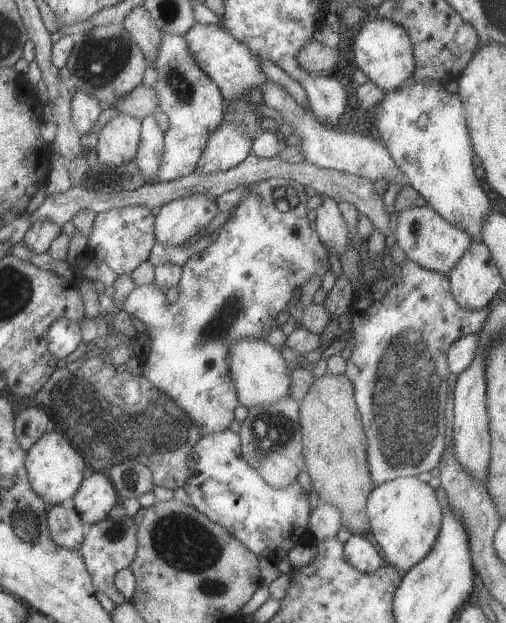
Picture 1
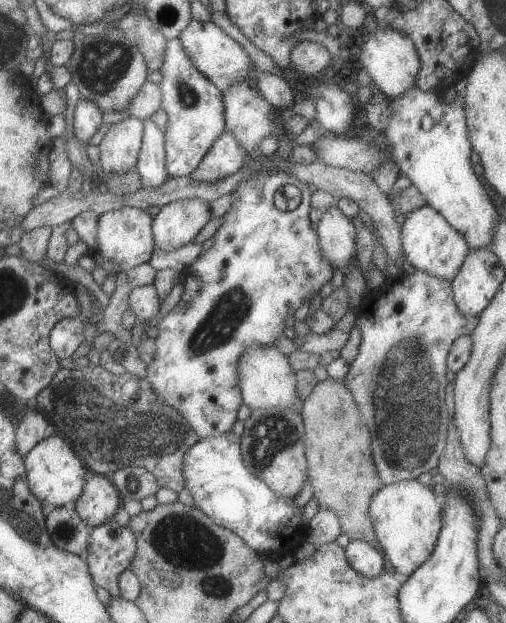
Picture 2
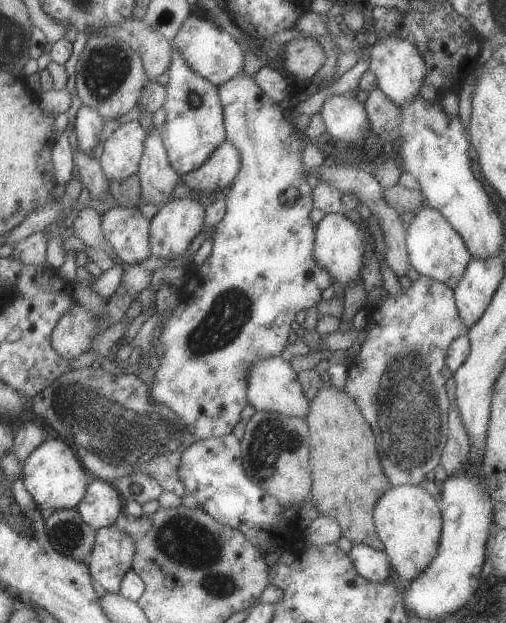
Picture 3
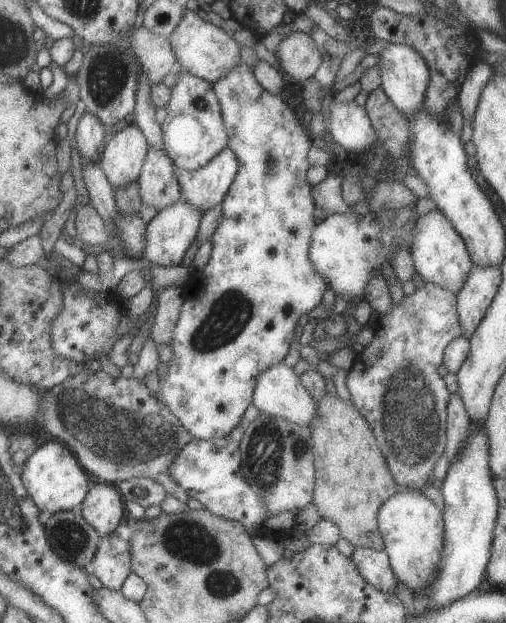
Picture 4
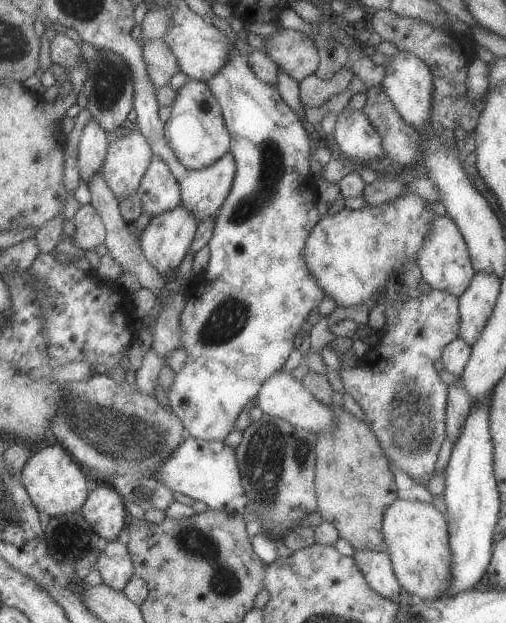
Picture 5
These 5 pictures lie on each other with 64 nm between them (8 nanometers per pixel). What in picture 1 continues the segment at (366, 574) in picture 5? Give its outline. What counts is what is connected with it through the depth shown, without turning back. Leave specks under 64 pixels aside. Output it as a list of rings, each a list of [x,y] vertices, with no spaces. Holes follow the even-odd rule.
[[[353,534],[345,544],[343,544],[343,554],[345,554],[345,562],[355,568],[357,572],[363,574],[371,574],[373,570],[381,568],[381,556],[377,552],[379,548],[375,548],[367,538],[363,538],[361,534]]]

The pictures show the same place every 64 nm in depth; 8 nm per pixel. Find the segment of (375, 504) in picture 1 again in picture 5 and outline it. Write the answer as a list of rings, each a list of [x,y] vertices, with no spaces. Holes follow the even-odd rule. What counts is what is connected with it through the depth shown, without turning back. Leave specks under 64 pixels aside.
[[[393,500],[385,506],[381,516],[381,534],[387,546],[387,556],[399,586],[421,600],[439,600],[451,586],[449,582],[449,544],[447,524],[443,514],[433,506],[419,500]]]

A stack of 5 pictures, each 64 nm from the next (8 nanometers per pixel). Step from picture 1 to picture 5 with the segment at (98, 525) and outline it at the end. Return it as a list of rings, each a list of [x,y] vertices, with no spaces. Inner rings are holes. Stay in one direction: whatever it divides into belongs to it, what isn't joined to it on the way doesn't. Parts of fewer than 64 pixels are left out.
[[[107,540],[101,552],[97,554],[95,572],[99,572],[105,586],[121,592],[133,574],[133,564],[127,552],[127,544],[119,540]]]

